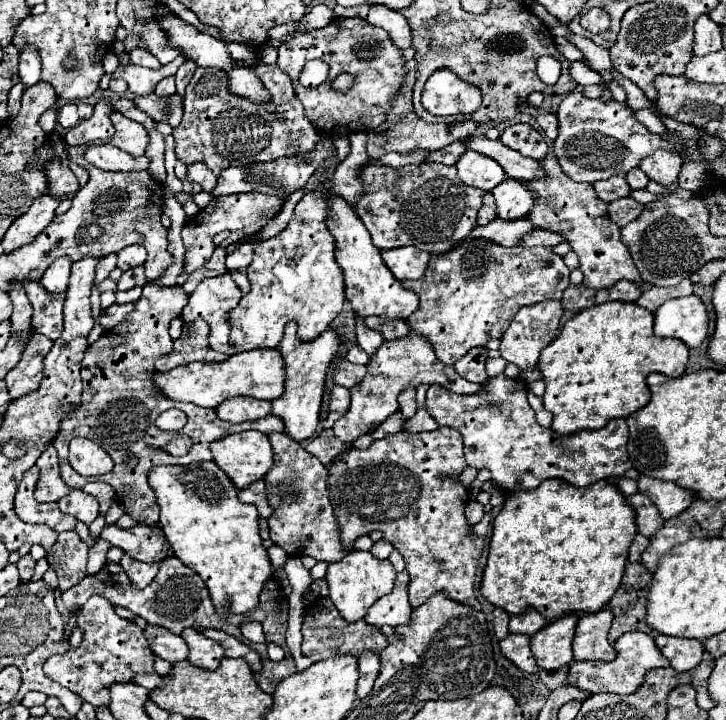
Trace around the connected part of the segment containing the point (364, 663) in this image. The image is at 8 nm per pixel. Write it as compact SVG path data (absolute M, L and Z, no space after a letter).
M362 652L362 656L358 658L358 666L360 666L360 678L358 678L358 698L364 698L372 686L374 680L380 672L380 654L374 656L374 652Z

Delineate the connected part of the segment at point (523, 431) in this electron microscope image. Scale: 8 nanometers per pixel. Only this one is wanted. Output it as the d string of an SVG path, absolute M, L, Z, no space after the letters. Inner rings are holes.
M502 374L490 378L478 394L460 396L444 386L430 386L426 410L440 424L456 428L464 438L464 458L472 468L488 468L492 480L504 490L534 490L546 478L562 478L574 486L588 486L606 478L620 478L632 468L626 442L624 418L610 420L604 428L574 432L570 436L542 428L526 400L528 388L522 380L508 380Z

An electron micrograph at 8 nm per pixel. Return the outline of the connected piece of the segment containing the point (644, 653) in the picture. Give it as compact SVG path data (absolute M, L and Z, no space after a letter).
M630 632L622 634L616 640L616 658L612 662L604 660L574 660L568 666L568 684L582 688L582 692L616 692L616 694L632 694L640 684L642 676L652 668L668 668L670 662L666 656L662 656L654 644L654 638L650 634L642 632Z

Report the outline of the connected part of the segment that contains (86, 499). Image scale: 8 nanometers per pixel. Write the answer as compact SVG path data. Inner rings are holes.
M74 490L68 496L64 496L62 500L58 500L58 506L62 512L72 514L84 524L90 524L98 516L98 500L82 490Z

